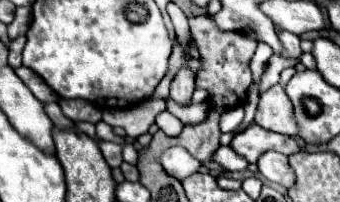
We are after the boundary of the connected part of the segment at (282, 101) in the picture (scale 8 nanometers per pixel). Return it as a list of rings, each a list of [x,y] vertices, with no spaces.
[[[273,85],[269,91],[259,95],[255,123],[261,127],[267,127],[269,131],[277,131],[277,133],[293,135],[293,137],[299,135],[293,103],[289,101],[283,85]]]

